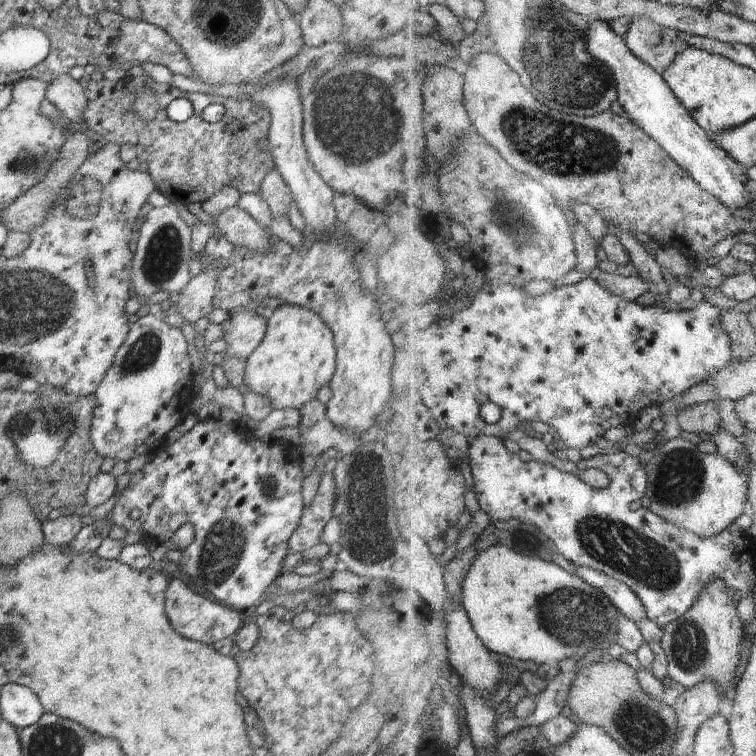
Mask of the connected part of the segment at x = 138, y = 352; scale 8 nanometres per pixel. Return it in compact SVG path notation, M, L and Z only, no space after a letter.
M146 315L136 320L136 322L130 324L128 336L124 340L124 344L120 346L116 356L114 356L114 362L112 366L108 368L108 372L104 374L102 382L98 384L96 392L93 394L95 399L94 418L92 418L90 427L90 436L92 446L94 450L100 454L103 458L112 458L115 461L122 461L128 463L131 458L140 456L140 454L151 454L159 450L163 446L163 442L166 440L168 432L172 430L176 425L182 422L192 411L191 402L194 399L194 378L192 372L192 364L190 364L190 358L188 357L188 341L179 328L168 325L164 320L156 318L156 315Z

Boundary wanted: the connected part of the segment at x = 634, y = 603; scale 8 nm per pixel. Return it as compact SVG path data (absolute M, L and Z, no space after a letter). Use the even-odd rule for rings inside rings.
M575 564L576 572L587 580L592 586L602 589L602 592L614 602L614 606L619 608L625 616L634 619L636 622L649 619L648 610L642 602L642 598L635 593L635 590L625 582L620 582L608 576L605 572L598 572L586 566Z

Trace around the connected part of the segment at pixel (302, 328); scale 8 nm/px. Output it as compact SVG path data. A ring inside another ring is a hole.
M285 303L273 309L269 316L262 342L246 360L243 380L248 390L270 400L274 409L298 410L313 398L316 399L318 390L328 385L334 376L336 363L336 345L330 327L307 306Z

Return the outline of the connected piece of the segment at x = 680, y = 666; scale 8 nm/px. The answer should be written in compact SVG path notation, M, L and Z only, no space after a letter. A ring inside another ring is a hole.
M714 578L696 607L686 616L675 620L664 628L663 645L670 661L670 677L686 689L696 688L704 682L716 682L726 692L737 688L743 673L738 670L742 662L744 644L744 622L738 614L738 602L728 590L728 582Z

